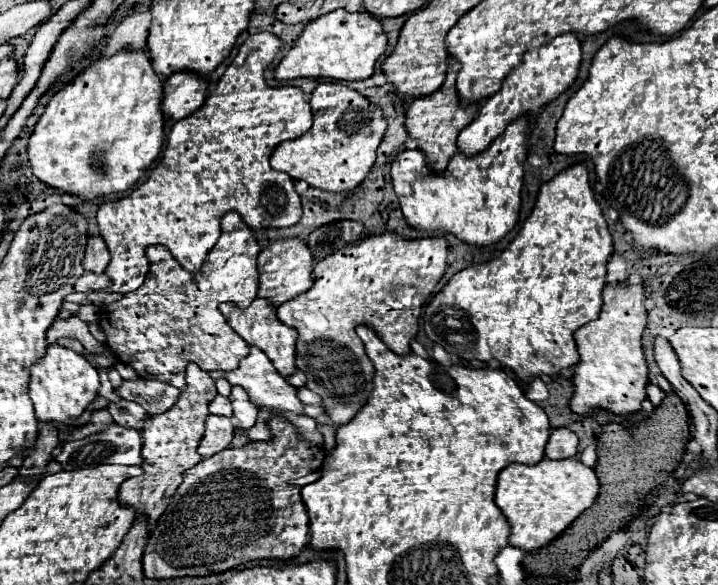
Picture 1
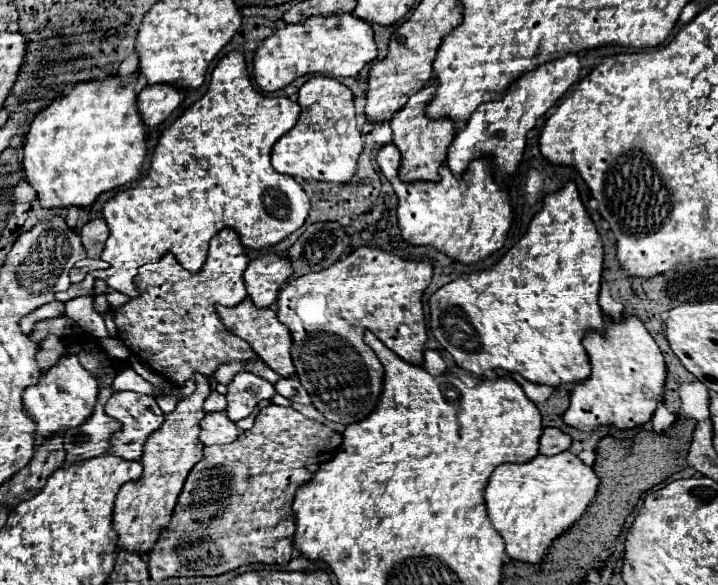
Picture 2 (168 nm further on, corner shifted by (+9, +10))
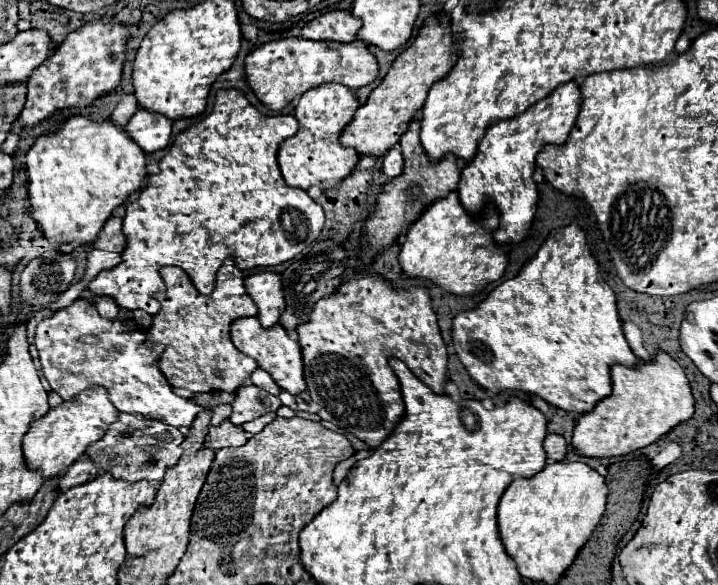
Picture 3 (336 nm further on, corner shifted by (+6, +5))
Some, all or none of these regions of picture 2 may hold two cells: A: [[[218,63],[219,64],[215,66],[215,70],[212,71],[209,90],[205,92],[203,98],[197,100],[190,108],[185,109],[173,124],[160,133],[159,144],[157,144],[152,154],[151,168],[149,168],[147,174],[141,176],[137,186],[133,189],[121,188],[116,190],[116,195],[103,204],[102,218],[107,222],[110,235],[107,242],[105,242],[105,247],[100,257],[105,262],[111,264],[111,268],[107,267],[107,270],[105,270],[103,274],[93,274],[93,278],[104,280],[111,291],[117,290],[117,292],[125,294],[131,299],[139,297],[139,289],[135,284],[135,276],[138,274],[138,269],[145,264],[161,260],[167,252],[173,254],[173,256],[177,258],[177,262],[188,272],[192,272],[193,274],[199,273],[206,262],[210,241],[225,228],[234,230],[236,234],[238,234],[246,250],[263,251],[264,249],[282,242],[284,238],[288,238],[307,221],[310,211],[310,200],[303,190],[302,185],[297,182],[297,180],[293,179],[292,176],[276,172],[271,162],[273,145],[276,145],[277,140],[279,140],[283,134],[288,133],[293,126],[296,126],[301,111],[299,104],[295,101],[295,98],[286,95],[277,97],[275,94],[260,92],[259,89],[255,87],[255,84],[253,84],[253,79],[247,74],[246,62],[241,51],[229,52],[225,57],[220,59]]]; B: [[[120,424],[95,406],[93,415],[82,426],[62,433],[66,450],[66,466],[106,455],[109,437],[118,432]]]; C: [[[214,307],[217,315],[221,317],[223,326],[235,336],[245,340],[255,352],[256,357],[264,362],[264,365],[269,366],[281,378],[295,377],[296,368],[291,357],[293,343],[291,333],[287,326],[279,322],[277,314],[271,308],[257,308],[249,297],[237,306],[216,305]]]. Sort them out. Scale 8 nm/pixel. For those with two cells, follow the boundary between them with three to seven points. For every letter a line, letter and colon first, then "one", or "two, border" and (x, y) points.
A: one
B: one
C: one

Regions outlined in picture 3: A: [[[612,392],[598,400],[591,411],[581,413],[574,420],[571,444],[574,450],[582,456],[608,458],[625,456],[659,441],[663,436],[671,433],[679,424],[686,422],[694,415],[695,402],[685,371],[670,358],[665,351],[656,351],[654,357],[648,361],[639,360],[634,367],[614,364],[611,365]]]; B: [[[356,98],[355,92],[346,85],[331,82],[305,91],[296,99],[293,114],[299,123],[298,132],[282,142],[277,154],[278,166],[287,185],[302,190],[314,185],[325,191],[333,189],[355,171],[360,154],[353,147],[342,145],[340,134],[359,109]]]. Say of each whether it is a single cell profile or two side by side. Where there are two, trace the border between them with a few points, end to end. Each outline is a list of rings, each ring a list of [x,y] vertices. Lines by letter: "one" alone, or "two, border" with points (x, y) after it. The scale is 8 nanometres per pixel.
A: one
B: one

